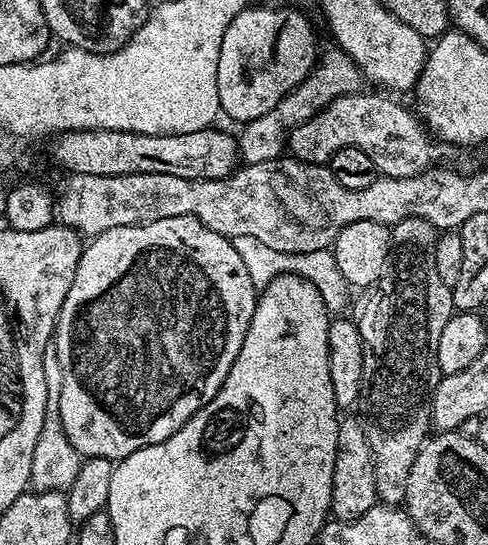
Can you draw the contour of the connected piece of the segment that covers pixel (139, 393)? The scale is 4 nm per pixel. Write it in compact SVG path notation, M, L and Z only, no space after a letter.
M190 215L163 217L159 221L140 223L134 227L107 229L107 233L92 236L84 244L81 260L75 269L75 281L71 281L71 289L67 289L67 297L57 314L57 326L51 340L52 346L57 348L59 365L63 365L63 393L59 393L59 417L71 445L75 445L77 452L85 459L103 457L120 461L147 445L167 441L167 437L176 433L195 412L203 409L203 405L207 405L207 401L211 401L211 397L215 397L215 393L223 385L243 345L243 337L251 325L258 294L259 289L252 284L251 276L232 242L207 229L207 225Z

